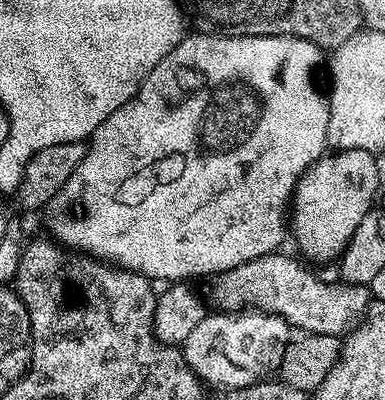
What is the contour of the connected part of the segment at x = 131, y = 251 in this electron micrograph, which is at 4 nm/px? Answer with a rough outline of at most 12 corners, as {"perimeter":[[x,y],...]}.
{"perimeter":[[190,33],[50,200],[172,284],[282,249],[321,47]]}

